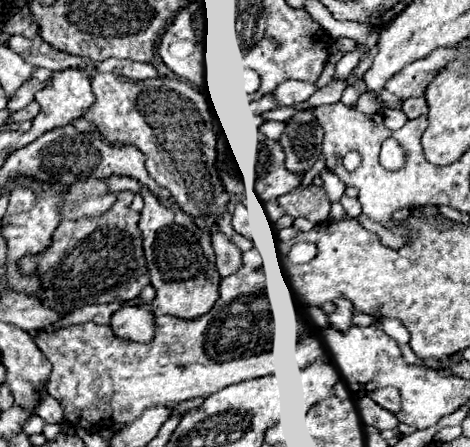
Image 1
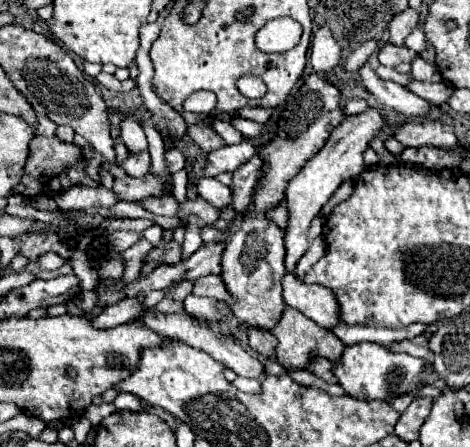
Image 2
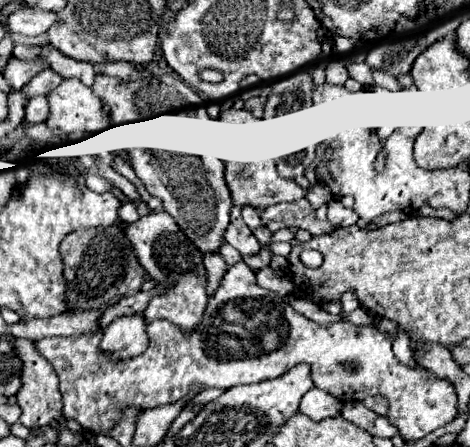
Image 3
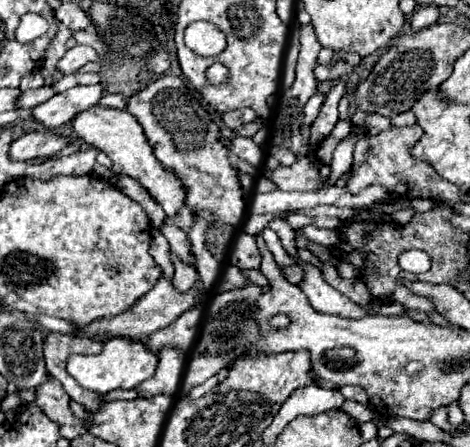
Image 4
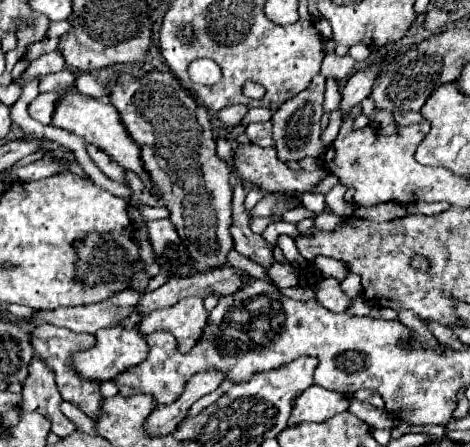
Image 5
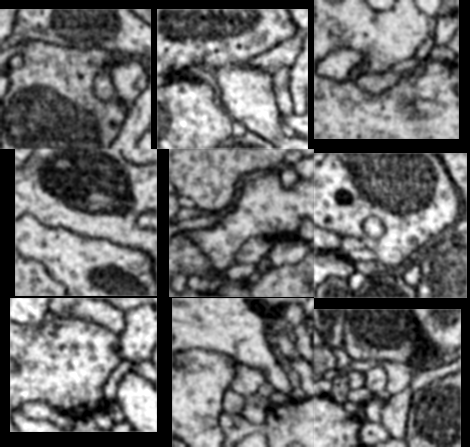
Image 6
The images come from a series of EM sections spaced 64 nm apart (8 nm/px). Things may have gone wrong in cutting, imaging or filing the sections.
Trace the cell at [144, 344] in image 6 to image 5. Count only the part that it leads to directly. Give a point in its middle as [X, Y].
[40, 395]

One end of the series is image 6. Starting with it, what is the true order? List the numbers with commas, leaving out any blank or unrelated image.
6, 1, 3, 5, 4, 2

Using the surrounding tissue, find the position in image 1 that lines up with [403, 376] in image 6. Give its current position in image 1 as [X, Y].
[217, 213]

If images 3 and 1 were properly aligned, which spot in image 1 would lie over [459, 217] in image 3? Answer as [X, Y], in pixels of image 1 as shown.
[466, 214]

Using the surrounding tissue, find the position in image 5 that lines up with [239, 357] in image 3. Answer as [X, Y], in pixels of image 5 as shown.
[240, 355]

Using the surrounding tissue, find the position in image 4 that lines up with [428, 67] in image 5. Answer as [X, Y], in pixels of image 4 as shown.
[416, 64]

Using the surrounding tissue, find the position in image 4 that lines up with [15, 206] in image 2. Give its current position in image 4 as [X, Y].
[446, 204]

